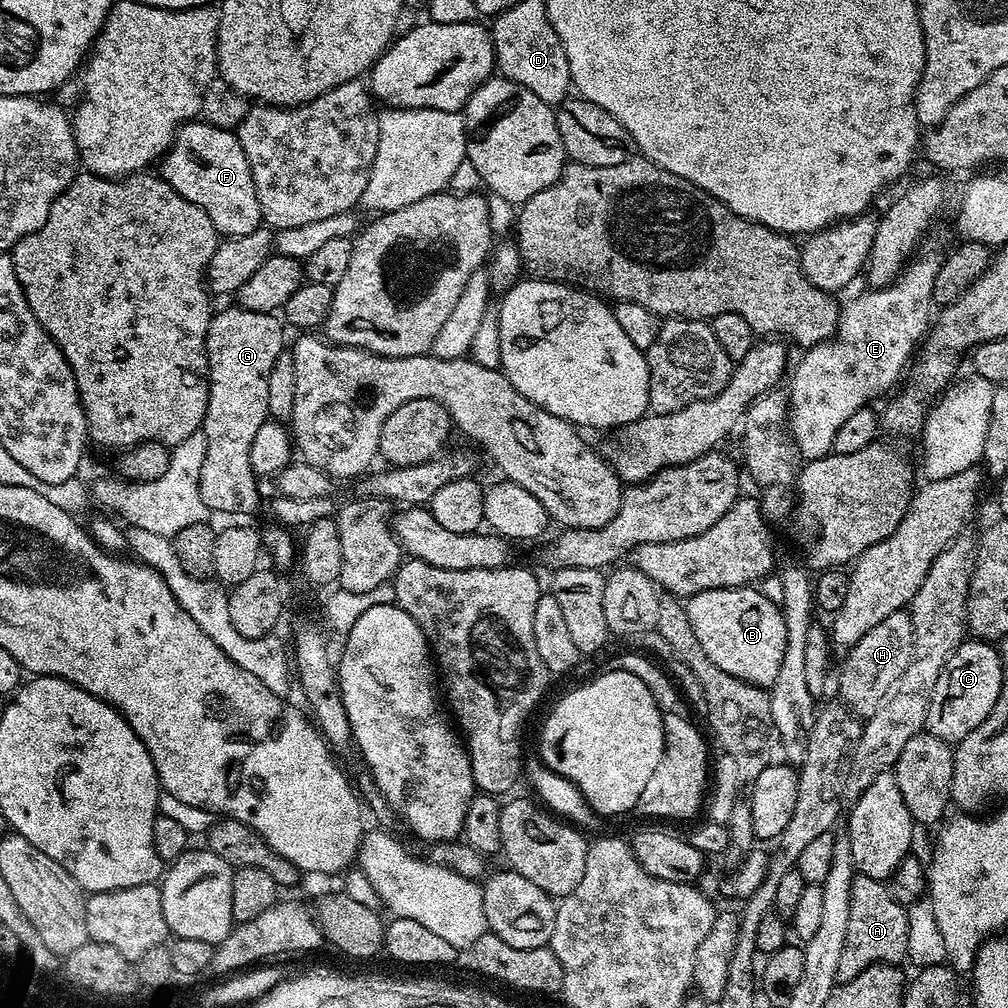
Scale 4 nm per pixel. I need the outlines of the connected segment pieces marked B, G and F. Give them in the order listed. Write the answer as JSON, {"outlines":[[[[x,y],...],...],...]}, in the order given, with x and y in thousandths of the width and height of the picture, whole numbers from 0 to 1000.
{"outlines":[[[[743,581],[693,587],[682,592],[681,602],[689,632],[713,664],[736,677],[765,684],[776,662],[776,649],[780,649],[780,617],[773,598]]],[[[237,304],[215,309],[206,324],[206,410],[200,422],[206,434],[206,449],[204,458],[200,458],[198,489],[207,509],[250,508],[258,500],[256,474],[248,462],[248,442],[252,439],[252,431],[256,431],[256,423],[267,416],[268,367],[272,367],[272,359],[283,348],[281,324],[277,313],[249,310]]],[[[188,121],[175,132],[158,167],[158,174],[173,185],[181,196],[204,208],[219,235],[248,232],[259,225],[258,201],[248,173],[248,161],[233,130],[201,121]]]]}

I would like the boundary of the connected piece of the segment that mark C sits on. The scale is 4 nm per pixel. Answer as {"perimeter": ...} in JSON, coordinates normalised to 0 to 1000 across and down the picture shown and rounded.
{"perimeter":[[[971,633],[957,634],[942,649],[931,677],[927,677],[927,688],[919,704],[917,721],[927,732],[935,732],[942,739],[951,738],[962,724],[978,716],[978,708],[986,704],[990,688],[994,685],[994,653],[987,638]]]}

